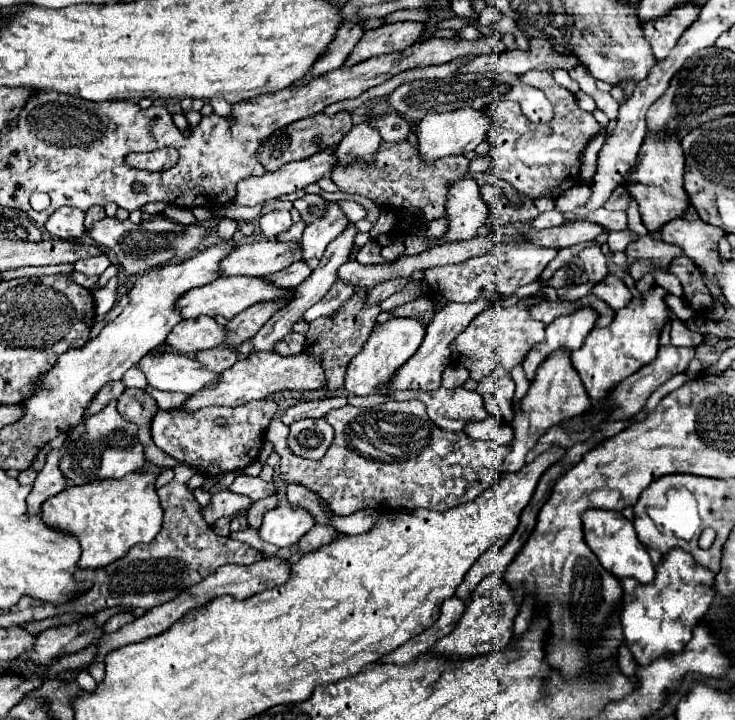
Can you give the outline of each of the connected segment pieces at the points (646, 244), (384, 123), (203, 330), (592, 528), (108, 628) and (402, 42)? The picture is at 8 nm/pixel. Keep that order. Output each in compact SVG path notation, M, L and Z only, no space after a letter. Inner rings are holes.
M643 235L635 241L631 241L625 249L625 255L629 261L633 259L655 259L659 265L669 263L673 257L681 255L681 249L677 245L669 245L653 235Z
M397 113L373 117L373 125L381 131L383 141L389 141L389 143L407 141L407 135L411 133L411 125L405 119L401 119Z
M197 317L197 319L187 319L181 321L173 327L173 331L167 337L167 345L175 353L197 353L201 349L215 349L225 343L225 335L229 335L227 325L219 325L213 317Z
M589 509L581 515L583 519L583 531L585 531L585 541L591 547L591 551L597 555L601 565L615 575L617 579L633 577L639 583L649 583L655 577L655 565L649 557L647 547L637 539L635 527L631 521L623 517L621 511L605 511L605 509Z
M117 613L117 615L109 617L109 621L103 625L103 633L113 633L113 631L117 631L119 627L123 627L125 623L133 621L133 619L135 619L135 617L133 617L131 613Z
M415 21L381 25L377 29L365 31L363 37L359 39L357 47L351 51L349 59L343 65L351 67L351 65L363 63L371 57L403 51L405 47L413 45L421 37L421 33L423 33L423 23L415 23Z

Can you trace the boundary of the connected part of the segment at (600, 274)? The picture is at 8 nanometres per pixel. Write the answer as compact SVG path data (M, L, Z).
M587 247L579 253L579 259L585 265L585 273L591 281L601 281L607 275L607 257L599 247Z

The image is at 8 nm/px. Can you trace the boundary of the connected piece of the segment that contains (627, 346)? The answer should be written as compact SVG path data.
M655 287L647 297L633 299L627 307L619 309L609 327L593 327L581 349L571 353L575 371L579 373L591 401L603 401L623 379L649 365L659 351L659 333L669 319L667 305L663 301L665 289Z

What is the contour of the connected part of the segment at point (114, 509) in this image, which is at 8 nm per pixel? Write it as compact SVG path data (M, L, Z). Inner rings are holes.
M129 473L123 479L93 481L57 493L43 503L41 519L47 527L69 533L79 541L81 569L101 569L127 555L133 545L151 543L161 531L163 511L155 493L155 475Z

